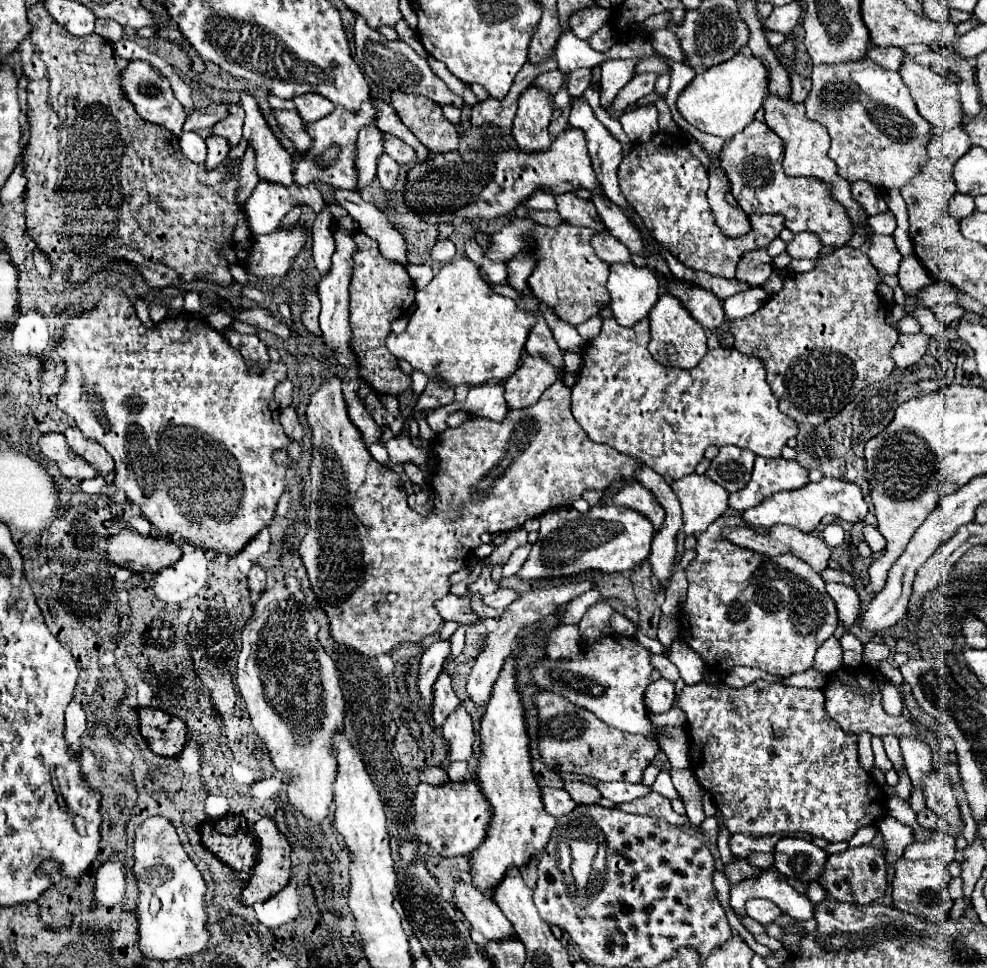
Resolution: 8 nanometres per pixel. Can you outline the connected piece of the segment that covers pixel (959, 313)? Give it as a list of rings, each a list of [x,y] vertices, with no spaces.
[[[954,304],[936,306],[936,308],[934,308],[934,312],[936,312],[938,320],[940,320],[944,326],[948,326],[950,322],[956,322],[956,320],[960,320],[960,318],[966,314],[966,310],[964,310],[962,306],[954,306]]]

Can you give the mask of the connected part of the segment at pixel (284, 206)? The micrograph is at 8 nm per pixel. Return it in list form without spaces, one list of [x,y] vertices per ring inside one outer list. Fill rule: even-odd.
[[[260,180],[244,204],[248,226],[254,234],[274,232],[282,218],[297,205],[312,206],[316,212],[320,212],[324,198],[314,184],[284,186],[278,182]]]

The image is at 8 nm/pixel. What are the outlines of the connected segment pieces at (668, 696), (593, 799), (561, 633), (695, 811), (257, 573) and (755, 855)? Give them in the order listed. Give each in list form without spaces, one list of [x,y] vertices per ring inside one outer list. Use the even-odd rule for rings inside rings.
[[[660,678],[656,682],[652,682],[648,688],[646,688],[646,694],[644,694],[644,700],[646,700],[646,706],[652,714],[662,714],[662,712],[668,712],[676,700],[676,694],[674,694],[674,684]]]
[[[566,782],[564,790],[568,790],[568,794],[578,802],[578,804],[596,804],[602,794],[598,792],[596,786],[592,784],[584,784],[584,782]]]
[[[560,626],[548,638],[548,656],[552,660],[574,660],[582,652],[578,626]]]
[[[670,770],[670,774],[672,774],[674,788],[678,790],[678,794],[686,806],[686,816],[690,818],[690,822],[694,826],[698,826],[706,818],[704,810],[702,810],[704,790],[700,788],[696,776],[692,776],[690,770]]]
[[[254,564],[250,568],[250,572],[248,572],[248,586],[250,586],[250,590],[254,590],[254,592],[260,594],[266,588],[266,584],[268,584],[266,570],[260,564]]]
[[[750,852],[748,858],[750,858],[752,866],[762,868],[762,870],[766,870],[766,868],[770,868],[774,864],[774,854],[772,852]]]

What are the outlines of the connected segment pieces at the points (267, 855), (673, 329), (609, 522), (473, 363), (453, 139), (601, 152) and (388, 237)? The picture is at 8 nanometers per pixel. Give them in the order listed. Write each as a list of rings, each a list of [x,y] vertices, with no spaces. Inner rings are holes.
[[[266,816],[262,820],[258,820],[252,830],[256,832],[256,836],[260,836],[260,860],[256,864],[256,868],[252,868],[250,872],[250,880],[242,892],[242,900],[244,904],[256,904],[256,902],[264,902],[272,896],[276,896],[288,882],[290,882],[290,866],[292,866],[292,860],[290,860],[290,842],[288,838],[278,830],[278,824],[276,824],[276,818],[272,816]]]
[[[664,292],[652,312],[648,314],[650,318],[650,354],[654,356],[656,362],[662,366],[676,366],[676,368],[692,368],[696,366],[702,356],[708,352],[706,348],[706,332],[704,328],[688,314],[688,310],[682,308],[680,300],[674,298],[672,294]]]
[[[592,506],[586,514],[574,508],[554,508],[540,516],[538,542],[532,544],[530,556],[520,568],[518,576],[530,578],[552,578],[552,576],[576,576],[582,570],[600,572],[626,572],[640,566],[652,548],[654,526],[652,522],[624,506]]]
[[[460,258],[444,264],[440,272],[432,278],[432,282],[416,292],[416,310],[408,322],[406,332],[398,336],[390,334],[386,346],[392,354],[398,354],[398,358],[408,360],[414,368],[426,372],[428,376],[440,376],[450,386],[458,384],[480,386],[486,382],[502,382],[516,372],[522,348],[534,324],[536,324],[534,314],[518,308],[514,300],[496,294],[490,282],[484,280],[480,268],[470,258]],[[490,320],[504,324],[504,328],[498,326],[498,332],[490,332]]]
[[[392,92],[392,106],[414,136],[434,154],[458,150],[458,132],[442,114],[442,108],[418,94]]]
[[[576,100],[572,104],[572,112],[568,122],[576,128],[582,128],[586,132],[588,152],[592,158],[592,168],[596,172],[596,178],[604,190],[604,194],[618,204],[622,210],[628,208],[628,202],[624,200],[620,188],[618,188],[618,166],[622,162],[622,144],[614,138],[614,134],[596,118],[592,108],[586,100]]]
[[[334,190],[334,198],[360,224],[360,232],[378,242],[384,258],[404,268],[408,266],[406,240],[394,226],[390,226],[386,214],[378,206],[374,206],[372,202],[364,202],[358,192],[348,190]]]

